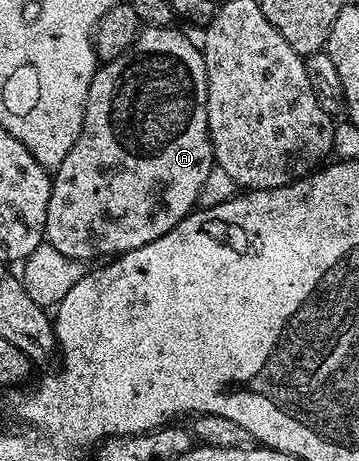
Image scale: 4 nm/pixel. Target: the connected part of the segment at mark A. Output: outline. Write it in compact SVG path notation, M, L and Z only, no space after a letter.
M173 25L146 26L139 29L138 39L123 54L116 56L116 60L101 63L95 70L94 79L91 80L88 88L86 111L80 128L80 136L76 140L76 144L72 144L72 152L68 152L68 156L64 156L64 160L52 174L44 238L52 248L56 248L56 252L60 252L60 256L68 256L72 260L86 264L89 263L89 258L106 260L111 256L126 254L129 250L144 248L144 244L152 244L152 240L160 240L160 236L164 236L164 232L176 228L176 224L180 224L180 220L188 217L198 206L200 188L208 177L208 172L212 172L212 168L216 164L208 132L206 69L201 49L195 43L193 46L180 31L174 29Z

